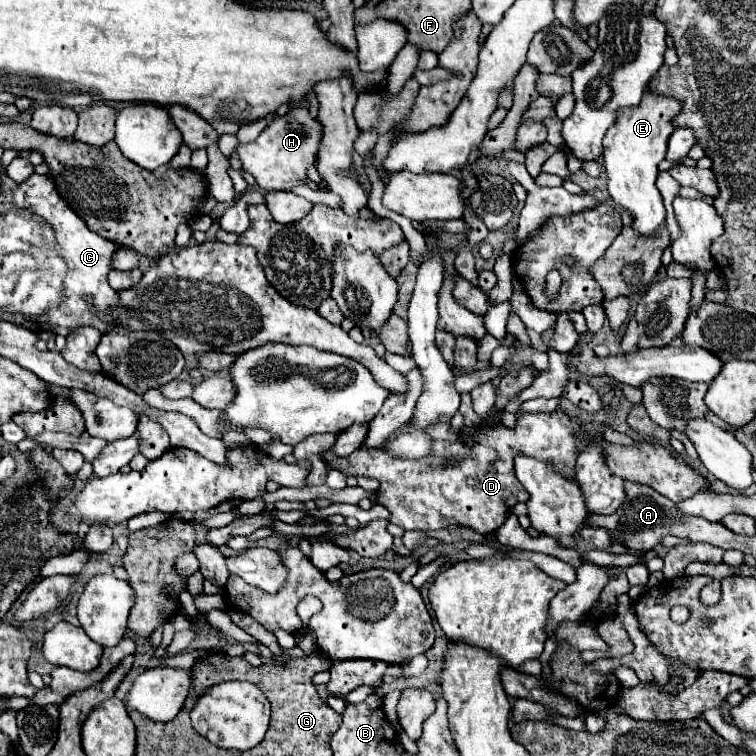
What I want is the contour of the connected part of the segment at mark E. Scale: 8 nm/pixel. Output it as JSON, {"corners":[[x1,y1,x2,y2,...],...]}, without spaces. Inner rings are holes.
{"corners":[[650,91,644,93,638,107,624,109,618,121,606,131,604,137,604,173,608,177,608,193,614,205,632,215,632,229,640,237,650,237,666,221,666,207,662,195,656,189,658,163,666,155,666,141,672,135,672,117,680,111,680,103,670,97,656,97]]}

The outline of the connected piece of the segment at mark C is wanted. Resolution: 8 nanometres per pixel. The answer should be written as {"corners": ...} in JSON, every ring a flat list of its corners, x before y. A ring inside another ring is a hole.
{"corners":[[34,173,28,181,24,181,24,183,20,183,20,185,14,183,12,179,8,179,6,175,2,175,2,177,4,177,4,211,8,211,10,205,12,205,12,207,18,207,18,209,30,209,30,211,38,213,40,217,44,217,44,219,54,227,56,241,58,241,58,245,60,245,60,257,64,257,64,261,68,263,68,275,66,275,66,281,64,281,66,301,64,301,62,305,46,311,44,315,36,317,34,321,32,321,32,319,26,319,26,317,18,317,18,323,30,327,32,331,36,329,38,333,42,333,42,331,52,331,52,333,56,333,56,335,74,333,78,327,84,327,84,325,96,327,96,329,100,329,100,333,104,333,104,331,108,331,110,327,114,327,114,325,116,325,116,319,114,319,108,311,120,307,120,299,118,299,118,293,108,285,108,273,112,271,112,253,114,253,116,245,114,245,112,241,96,235,94,231,90,231,90,229,86,227,86,223,84,223,80,217,76,217,76,213,62,201,62,197,58,195,58,191,54,189,54,183,52,183,50,177,42,177,42,175,36,175,36,173],[86,297,92,297,94,307,96,307,100,313,104,313,104,315,108,315,108,317,112,317,112,319,110,319,108,323,104,323,96,313,92,313,92,311,90,311,90,305,86,303]]}

